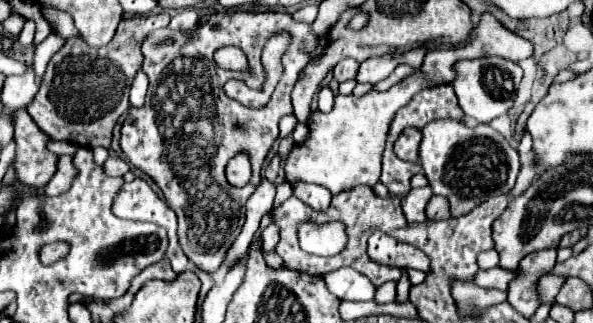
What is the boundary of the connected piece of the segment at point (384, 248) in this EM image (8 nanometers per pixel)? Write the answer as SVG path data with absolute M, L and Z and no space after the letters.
M375 230L368 239L367 253L371 259L384 265L429 270L429 258L419 252L419 248L403 244L380 230Z

